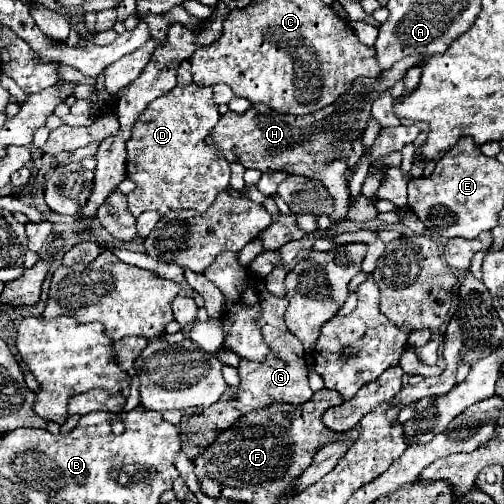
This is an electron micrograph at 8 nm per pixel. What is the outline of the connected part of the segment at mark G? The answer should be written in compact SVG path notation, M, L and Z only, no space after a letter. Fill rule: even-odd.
M268 291L260 294L263 316L259 320L263 328L265 344L269 346L271 354L265 362L251 362L241 360L239 364L239 376L241 384L237 388L235 408L243 414L255 412L257 408L267 408L269 404L291 404L301 406L313 398L313 390L309 388L307 372L305 372L305 350L303 344L289 332L289 328L283 322L283 314L287 310L287 298L285 296L273 296Z

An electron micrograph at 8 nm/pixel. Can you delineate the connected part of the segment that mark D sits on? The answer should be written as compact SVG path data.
M183 62L179 66L177 86L153 100L133 126L133 136L127 142L127 178L137 182L135 192L127 196L133 216L145 210L161 214L171 210L207 212L215 196L229 186L229 164L219 156L217 148L205 144L207 134L219 122L213 88L191 84L189 62Z

